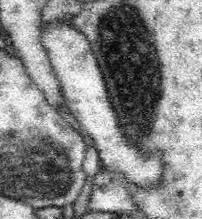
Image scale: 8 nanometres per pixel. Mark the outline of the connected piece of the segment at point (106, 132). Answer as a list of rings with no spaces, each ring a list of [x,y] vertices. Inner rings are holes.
[[[53,21],[42,25],[40,39],[50,59],[52,71],[62,87],[66,105],[71,110],[70,118],[77,119],[79,125],[89,133],[89,137],[95,143],[95,149],[99,151],[98,157],[102,165],[106,165],[115,177],[135,183],[137,187],[151,189],[161,179],[161,158],[157,154],[141,154],[123,134],[119,121],[117,121],[117,115],[113,113],[105,81],[103,81],[89,40],[73,26],[59,25],[59,23],[55,25],[57,27],[53,27]]]

